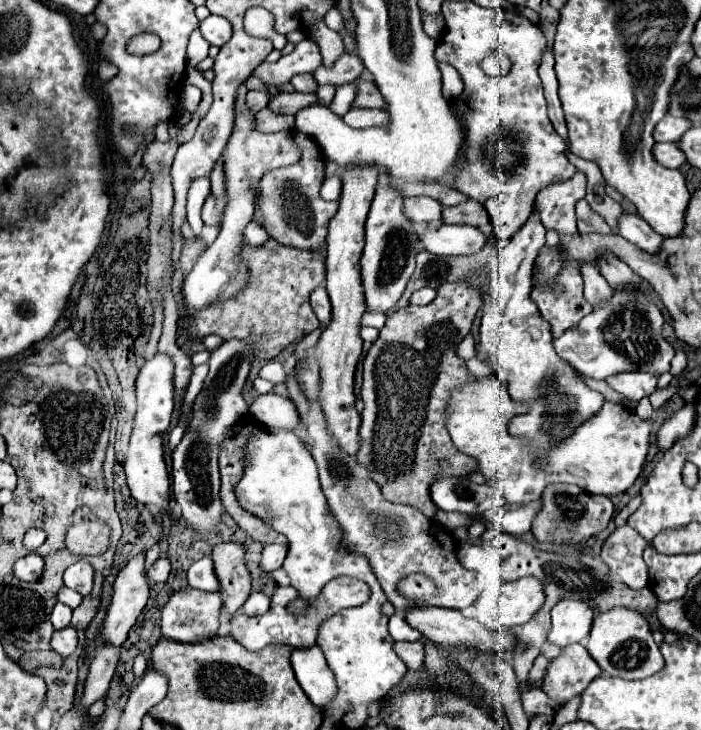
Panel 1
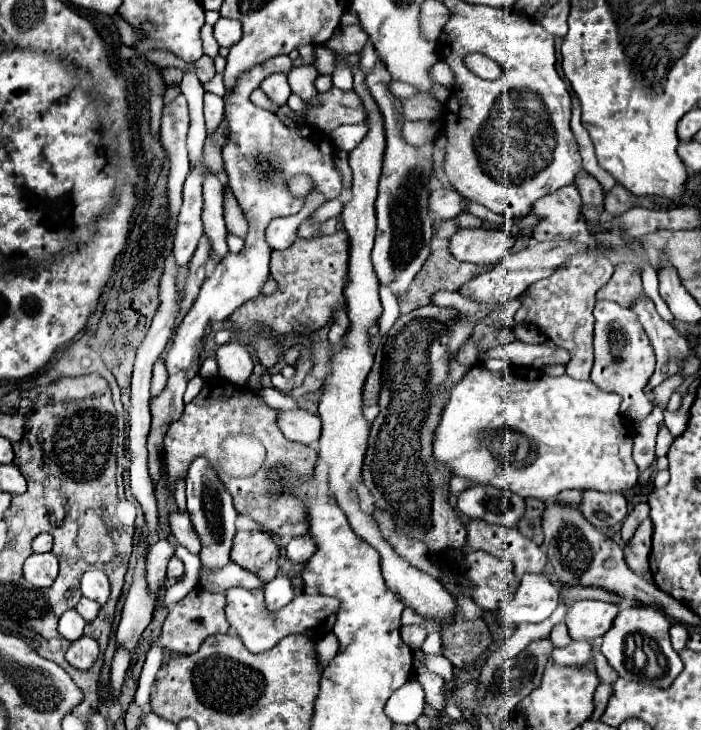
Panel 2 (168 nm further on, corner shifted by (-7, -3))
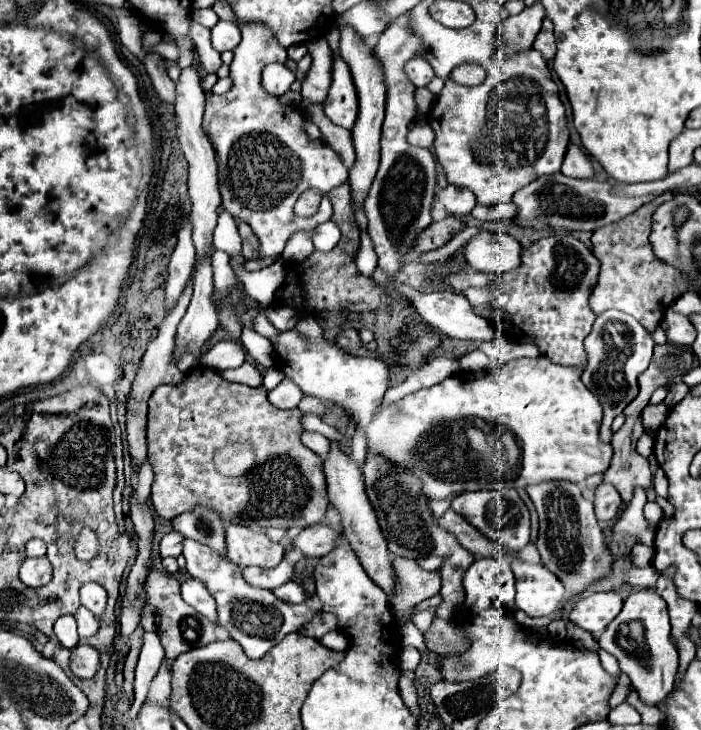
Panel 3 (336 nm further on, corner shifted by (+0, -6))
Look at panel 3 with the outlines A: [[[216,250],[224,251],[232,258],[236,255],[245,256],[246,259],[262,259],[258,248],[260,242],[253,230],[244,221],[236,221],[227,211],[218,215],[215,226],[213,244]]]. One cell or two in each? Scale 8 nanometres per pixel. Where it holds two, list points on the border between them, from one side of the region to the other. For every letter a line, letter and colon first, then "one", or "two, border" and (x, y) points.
A: two, border (237, 221), (236, 227), (241, 240), (242, 254)

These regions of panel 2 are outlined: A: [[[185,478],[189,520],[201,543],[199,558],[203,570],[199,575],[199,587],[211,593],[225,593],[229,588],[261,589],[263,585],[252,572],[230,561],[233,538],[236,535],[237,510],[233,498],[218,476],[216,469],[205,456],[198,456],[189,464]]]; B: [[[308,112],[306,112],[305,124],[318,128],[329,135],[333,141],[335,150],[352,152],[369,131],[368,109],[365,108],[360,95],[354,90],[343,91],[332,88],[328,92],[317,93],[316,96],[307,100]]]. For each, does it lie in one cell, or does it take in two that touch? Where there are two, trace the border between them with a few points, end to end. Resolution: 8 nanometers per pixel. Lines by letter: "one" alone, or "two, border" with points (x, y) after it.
A: two, border (230, 562), (215, 568), (202, 570)
B: two, border (366, 121), (339, 125), (328, 134)

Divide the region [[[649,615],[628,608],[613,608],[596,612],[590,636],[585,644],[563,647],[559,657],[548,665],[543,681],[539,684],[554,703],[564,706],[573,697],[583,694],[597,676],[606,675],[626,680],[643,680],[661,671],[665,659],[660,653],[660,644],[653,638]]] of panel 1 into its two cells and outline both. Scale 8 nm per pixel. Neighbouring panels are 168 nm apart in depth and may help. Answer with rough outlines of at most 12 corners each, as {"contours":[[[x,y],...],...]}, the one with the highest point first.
{"contours":[[[596,612],[585,643],[603,675],[643,680],[665,659],[649,615]],[[585,644],[563,647],[539,685],[560,706],[603,675]]]}

